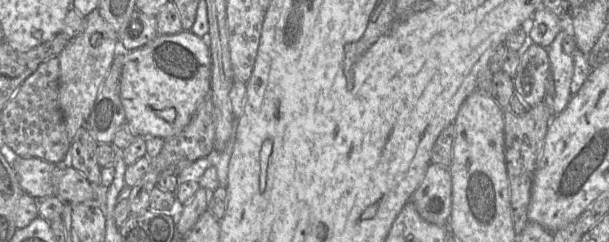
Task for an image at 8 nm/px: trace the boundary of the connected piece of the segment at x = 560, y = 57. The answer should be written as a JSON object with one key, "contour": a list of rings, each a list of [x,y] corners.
{"contour":[[[569,25],[560,31],[554,41],[547,48],[550,73],[554,80],[555,96],[552,106],[553,116],[561,113],[572,98],[571,81],[574,72],[573,56],[566,54],[563,50],[563,39],[572,34]]]}

